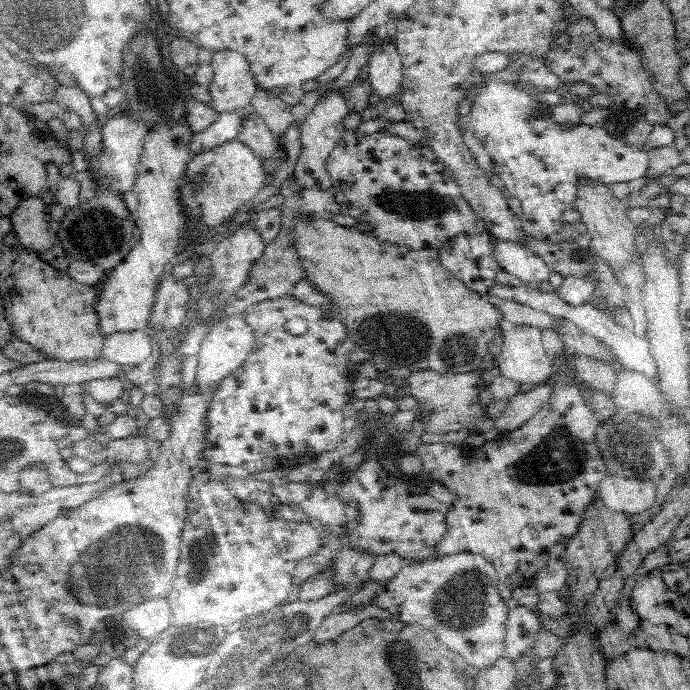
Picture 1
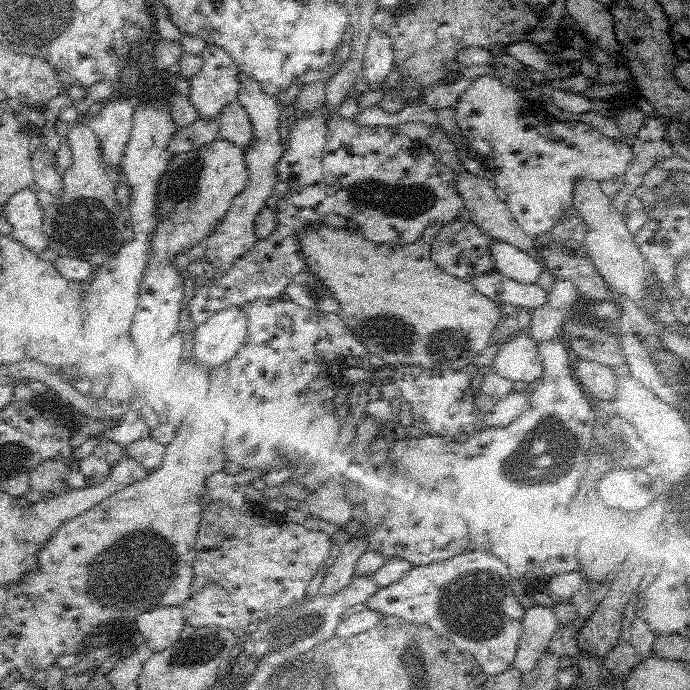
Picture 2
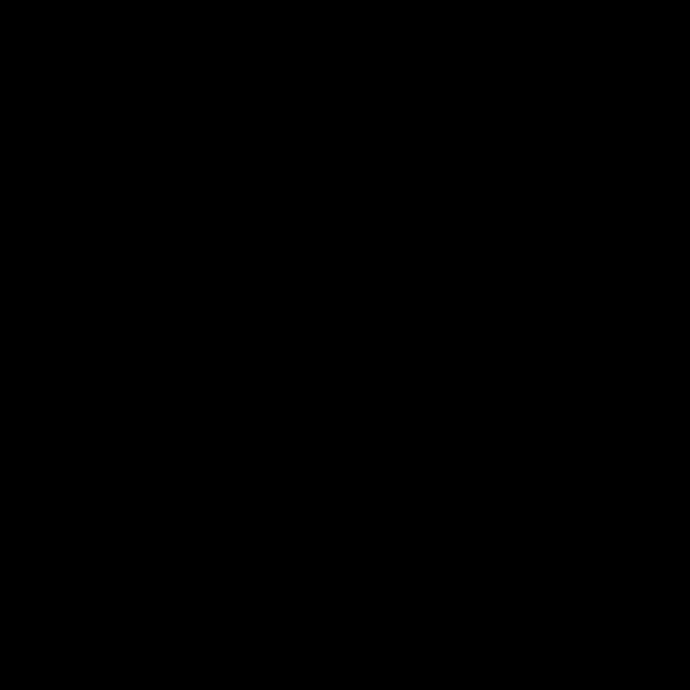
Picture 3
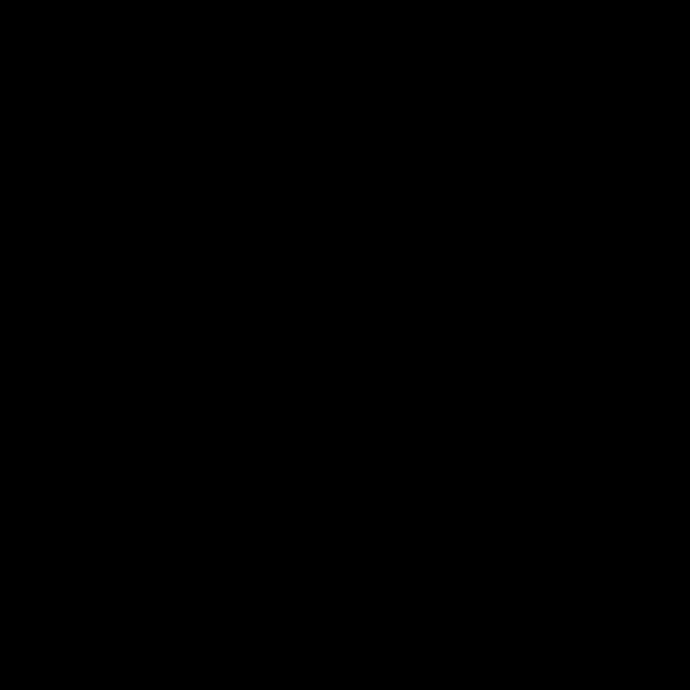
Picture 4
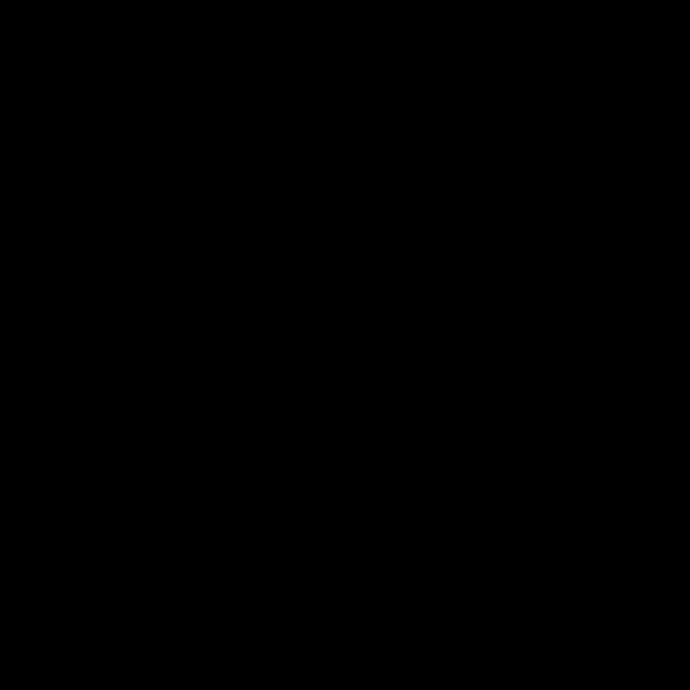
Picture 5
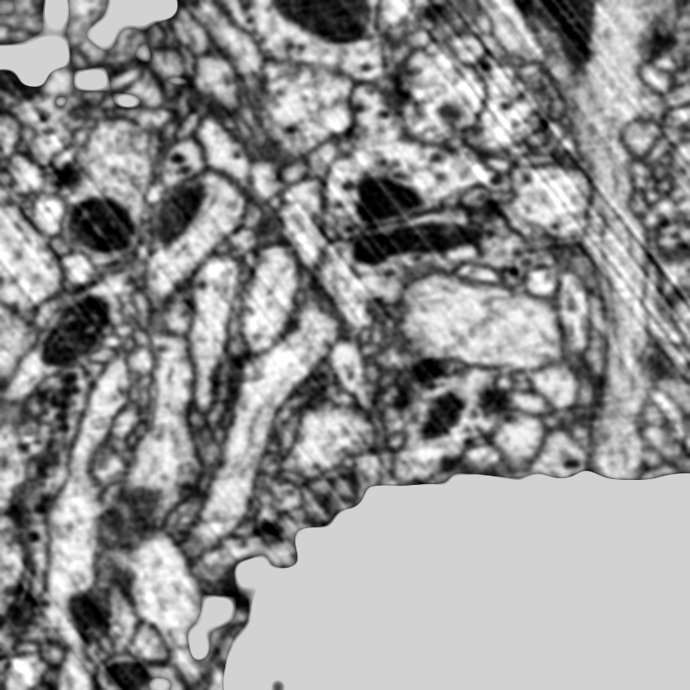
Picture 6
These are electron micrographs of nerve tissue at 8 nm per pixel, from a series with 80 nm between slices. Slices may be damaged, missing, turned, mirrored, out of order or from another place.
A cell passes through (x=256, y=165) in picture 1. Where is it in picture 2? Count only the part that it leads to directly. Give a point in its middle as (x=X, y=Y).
(x=195, y=194)

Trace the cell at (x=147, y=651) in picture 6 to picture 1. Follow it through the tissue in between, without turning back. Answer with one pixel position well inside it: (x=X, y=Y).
(x=154, y=617)

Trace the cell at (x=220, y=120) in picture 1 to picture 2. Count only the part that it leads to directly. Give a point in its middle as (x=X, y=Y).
(x=201, y=132)

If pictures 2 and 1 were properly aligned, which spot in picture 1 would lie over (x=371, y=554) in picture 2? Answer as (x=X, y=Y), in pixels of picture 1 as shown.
(x=360, y=551)

